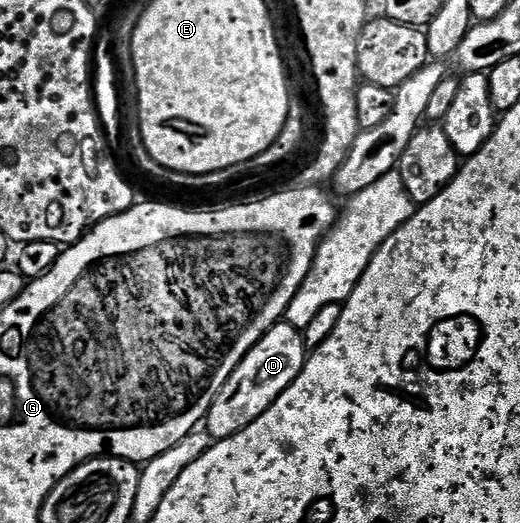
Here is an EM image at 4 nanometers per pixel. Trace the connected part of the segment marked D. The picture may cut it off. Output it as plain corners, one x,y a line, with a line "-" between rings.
285,321
276,324
236,365
232,377
220,389
216,401
212,401
210,412
206,414
204,427
210,430
210,439
217,441
232,437
238,431
242,431
256,417
260,417
272,404
296,381
298,374
302,372
302,366
308,358
308,348
303,332
297,331
290,323

